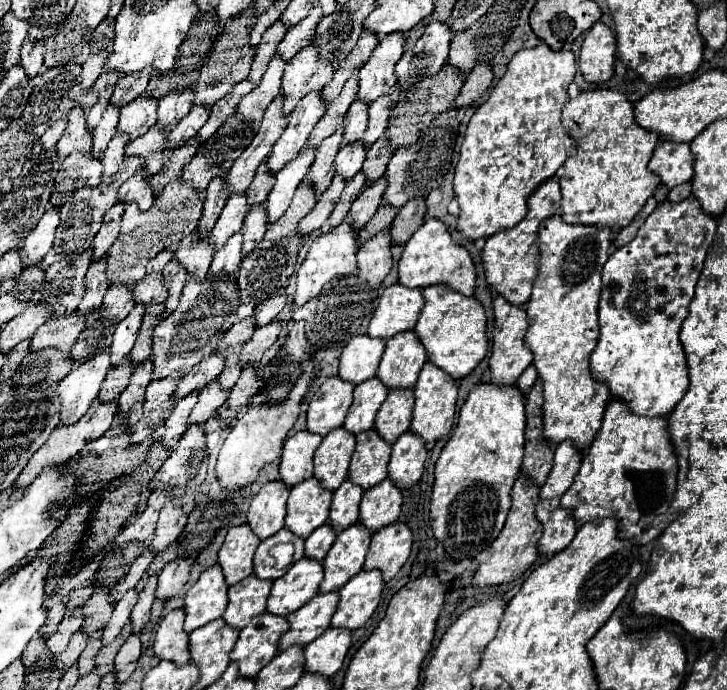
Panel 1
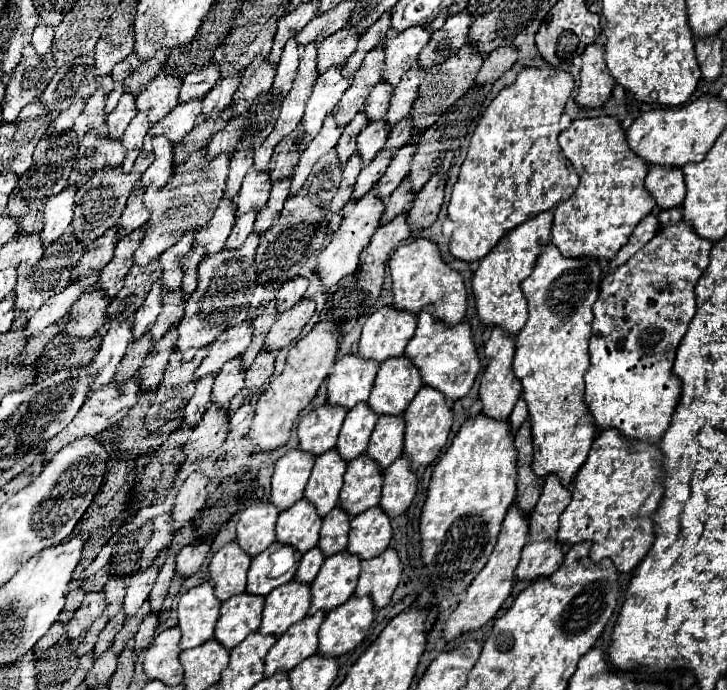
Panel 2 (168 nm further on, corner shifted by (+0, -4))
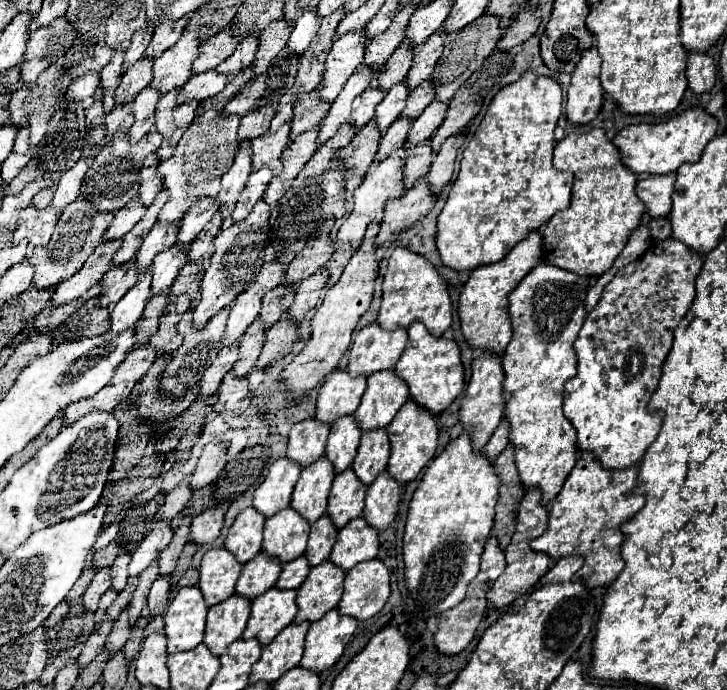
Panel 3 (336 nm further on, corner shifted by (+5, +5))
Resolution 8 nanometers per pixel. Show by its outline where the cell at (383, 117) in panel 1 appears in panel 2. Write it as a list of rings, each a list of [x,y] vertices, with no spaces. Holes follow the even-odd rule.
[[[417,63],[403,75],[401,83],[393,89],[391,99],[389,99],[389,107],[385,113],[385,123],[387,127],[397,125],[403,117],[409,115],[409,109],[413,105],[413,97],[417,97],[417,87],[421,85],[421,77],[423,71],[417,67]]]

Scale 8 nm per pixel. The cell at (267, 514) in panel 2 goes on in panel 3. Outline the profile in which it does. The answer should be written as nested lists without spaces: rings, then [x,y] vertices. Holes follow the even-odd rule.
[[[246,508],[238,514],[236,522],[228,530],[224,548],[234,554],[234,558],[240,564],[246,564],[260,552],[262,544],[262,528],[264,528],[264,516],[256,512],[254,508]]]

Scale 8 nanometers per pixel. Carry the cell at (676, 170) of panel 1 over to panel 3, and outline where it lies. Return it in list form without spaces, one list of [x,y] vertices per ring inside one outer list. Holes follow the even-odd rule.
[[[666,174],[660,178],[642,178],[636,184],[636,196],[646,204],[646,210],[652,218],[666,218],[670,214],[674,180],[676,174]]]

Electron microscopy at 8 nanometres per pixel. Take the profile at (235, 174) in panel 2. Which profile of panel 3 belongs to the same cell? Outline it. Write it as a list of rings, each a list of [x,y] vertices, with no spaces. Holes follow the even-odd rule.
[[[266,104],[250,114],[246,114],[240,122],[240,130],[238,130],[238,140],[244,142],[244,140],[254,140],[256,136],[264,134],[268,128],[270,128],[270,122],[276,114],[276,108],[272,104]]]

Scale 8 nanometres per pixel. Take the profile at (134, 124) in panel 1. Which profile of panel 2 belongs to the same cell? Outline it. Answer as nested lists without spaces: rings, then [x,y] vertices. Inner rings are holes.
[[[159,73],[155,79],[151,79],[149,87],[137,97],[135,101],[137,111],[145,113],[149,123],[161,121],[177,105],[179,87],[181,87],[181,79]]]

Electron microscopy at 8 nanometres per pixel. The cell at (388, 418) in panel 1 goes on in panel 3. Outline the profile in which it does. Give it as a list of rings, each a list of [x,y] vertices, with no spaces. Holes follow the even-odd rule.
[[[386,430],[362,432],[358,454],[352,462],[352,470],[364,486],[370,486],[380,472],[386,470],[390,458],[390,440]]]

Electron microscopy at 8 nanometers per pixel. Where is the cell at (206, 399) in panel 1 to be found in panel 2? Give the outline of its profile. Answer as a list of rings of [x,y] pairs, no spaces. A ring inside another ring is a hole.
[[[239,357],[225,363],[225,367],[217,373],[217,379],[213,383],[211,403],[215,403],[217,407],[227,407],[229,405],[233,395],[237,395],[243,389],[241,371],[243,371],[243,365],[241,365]]]

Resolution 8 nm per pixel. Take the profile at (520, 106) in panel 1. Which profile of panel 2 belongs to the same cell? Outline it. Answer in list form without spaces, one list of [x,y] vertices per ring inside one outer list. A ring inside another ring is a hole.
[[[523,67],[515,83],[501,89],[497,97],[491,101],[491,105],[485,109],[483,117],[479,119],[473,131],[467,157],[461,165],[459,179],[453,185],[449,201],[449,219],[455,223],[449,245],[453,257],[469,263],[475,259],[483,259],[483,255],[487,255],[497,245],[497,241],[511,229],[535,217],[537,213],[553,209],[559,201],[567,199],[575,191],[579,177],[575,173],[575,167],[565,159],[557,143],[557,135],[561,131],[559,117],[565,109],[565,103],[573,87],[575,81],[569,71],[557,67]]]

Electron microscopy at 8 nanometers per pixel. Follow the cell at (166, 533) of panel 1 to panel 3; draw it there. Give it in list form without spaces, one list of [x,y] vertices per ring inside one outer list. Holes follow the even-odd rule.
[[[212,440],[210,444],[206,444],[198,460],[198,466],[192,474],[192,490],[200,490],[212,484],[226,464],[228,464],[228,456],[226,456],[226,448],[222,446],[222,440]]]

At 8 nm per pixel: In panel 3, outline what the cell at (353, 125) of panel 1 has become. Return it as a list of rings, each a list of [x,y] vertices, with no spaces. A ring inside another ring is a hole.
[[[406,40],[396,48],[396,52],[384,64],[384,72],[380,72],[378,76],[378,86],[388,92],[396,82],[402,82],[408,70],[412,68],[412,60],[414,60],[414,46]]]

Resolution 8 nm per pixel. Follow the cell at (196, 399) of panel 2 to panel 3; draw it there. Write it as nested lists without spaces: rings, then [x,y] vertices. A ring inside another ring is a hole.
[[[234,342],[226,348],[222,348],[218,352],[216,360],[206,368],[206,372],[202,376],[202,382],[200,382],[200,398],[202,400],[212,396],[218,390],[222,378],[232,370],[234,362],[238,360],[238,346],[240,346],[240,342]]]

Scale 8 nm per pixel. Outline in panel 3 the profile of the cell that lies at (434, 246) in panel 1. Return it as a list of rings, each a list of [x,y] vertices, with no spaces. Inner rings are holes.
[[[394,248],[382,282],[382,306],[378,312],[378,324],[390,332],[398,330],[398,326],[408,328],[412,322],[422,322],[432,336],[440,338],[452,324],[452,302],[446,290],[446,282],[424,256],[418,256],[406,248]]]

